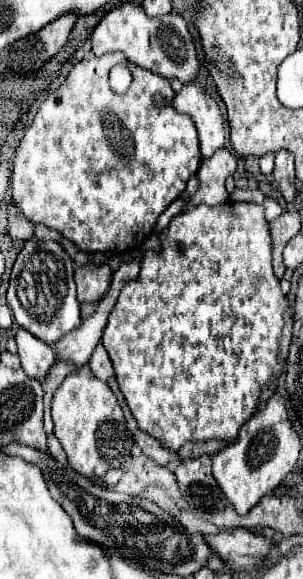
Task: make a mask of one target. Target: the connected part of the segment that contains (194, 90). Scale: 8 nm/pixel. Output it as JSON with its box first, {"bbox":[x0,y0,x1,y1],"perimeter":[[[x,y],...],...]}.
{"bbox":[172,82,224,158],"perimeter":[[[188,82],[174,96],[172,106],[180,114],[188,114],[194,118],[198,136],[200,136],[200,152],[202,158],[210,158],[218,148],[224,146],[224,118],[212,96],[208,96],[196,82]]]}

